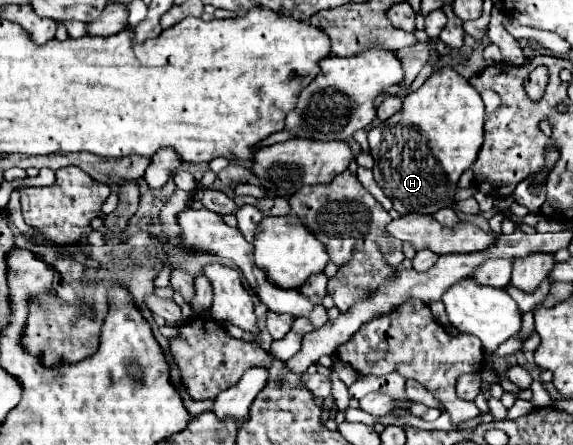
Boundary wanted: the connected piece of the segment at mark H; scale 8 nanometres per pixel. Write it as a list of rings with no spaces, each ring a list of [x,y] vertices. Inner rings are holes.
[[[444,67],[440,73],[432,73],[430,79],[414,93],[404,97],[404,107],[386,123],[378,123],[368,131],[370,153],[374,157],[374,179],[384,191],[384,195],[394,203],[400,215],[420,213],[432,215],[442,207],[450,207],[456,195],[456,185],[460,175],[470,169],[478,157],[484,143],[484,103],[478,91],[460,77],[452,67]]]

